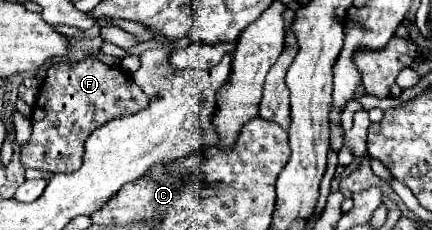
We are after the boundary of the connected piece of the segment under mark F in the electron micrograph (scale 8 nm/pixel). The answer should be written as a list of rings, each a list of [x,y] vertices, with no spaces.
[[[96,56],[80,62],[54,62],[44,84],[40,84],[32,106],[32,136],[22,148],[22,164],[48,172],[70,172],[82,164],[84,142],[92,130],[104,122],[136,114],[148,106],[146,94],[132,82],[130,74],[118,66],[108,66]]]

